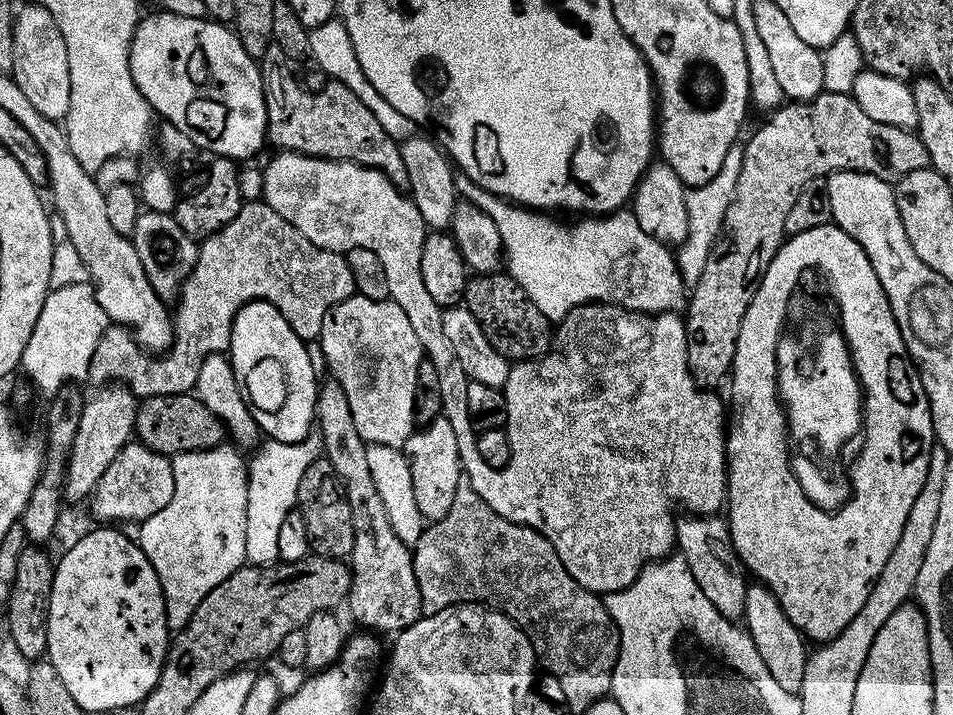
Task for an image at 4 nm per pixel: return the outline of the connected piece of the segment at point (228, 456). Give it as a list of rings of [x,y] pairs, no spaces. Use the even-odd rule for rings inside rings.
[[[232,446],[203,448],[200,452],[177,452],[171,457],[174,470],[174,498],[150,518],[139,525],[140,549],[146,554],[164,595],[164,609],[169,629],[179,630],[196,612],[197,606],[227,576],[234,574],[245,563],[246,554],[246,502],[248,501],[248,470],[246,460]]]

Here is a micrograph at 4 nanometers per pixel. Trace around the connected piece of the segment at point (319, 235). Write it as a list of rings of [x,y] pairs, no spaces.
[[[280,150],[267,166],[263,167],[263,203],[271,206],[278,214],[290,222],[304,237],[320,249],[347,254],[351,249],[366,248],[377,254],[382,262],[389,283],[390,296],[396,305],[406,312],[406,318],[414,329],[414,334],[422,342],[425,357],[434,363],[434,370],[438,373],[438,388],[441,404],[441,415],[450,422],[454,436],[457,439],[461,469],[467,479],[475,479],[478,469],[475,437],[476,431],[470,422],[467,409],[467,387],[470,379],[449,341],[443,324],[443,309],[427,293],[422,279],[422,244],[428,233],[428,227],[411,197],[394,184],[384,172],[365,164],[358,164],[351,160],[328,160],[316,157],[312,153],[295,150]]]

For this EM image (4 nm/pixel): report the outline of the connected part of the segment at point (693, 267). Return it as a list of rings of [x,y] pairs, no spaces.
[[[737,142],[730,146],[726,152],[722,168],[708,184],[701,187],[691,188],[686,193],[688,232],[683,242],[677,247],[675,257],[679,266],[680,277],[683,278],[685,287],[691,288],[696,285],[702,276],[703,267],[706,266],[706,258],[720,235],[721,226],[725,220],[726,210],[733,200],[734,188],[737,186],[742,160],[744,158],[744,144]]]

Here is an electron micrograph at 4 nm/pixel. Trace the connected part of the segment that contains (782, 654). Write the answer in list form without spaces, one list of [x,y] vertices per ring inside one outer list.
[[[759,582],[749,583],[742,620],[762,662],[766,662],[766,670],[770,670],[770,678],[774,678],[774,682],[778,682],[782,690],[799,693],[804,684],[804,671],[810,652],[809,649],[804,649],[805,637],[786,618],[772,591]]]

